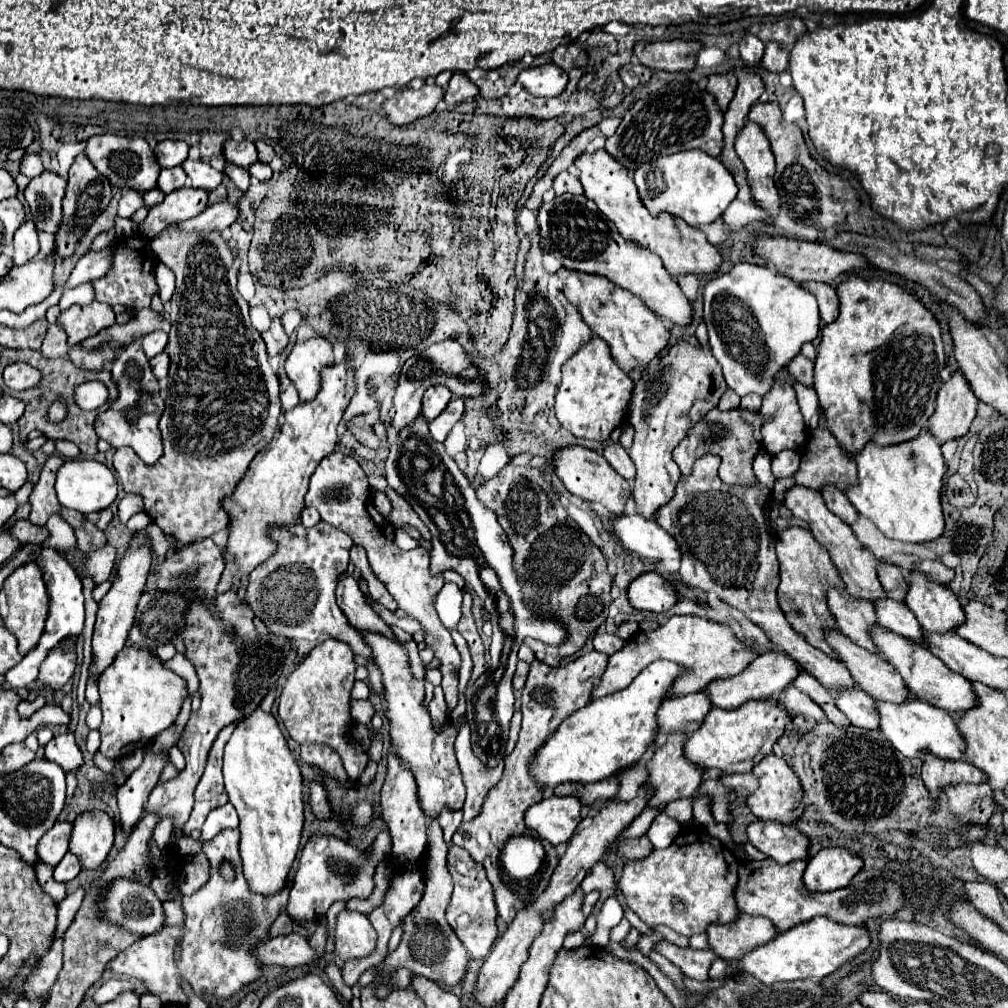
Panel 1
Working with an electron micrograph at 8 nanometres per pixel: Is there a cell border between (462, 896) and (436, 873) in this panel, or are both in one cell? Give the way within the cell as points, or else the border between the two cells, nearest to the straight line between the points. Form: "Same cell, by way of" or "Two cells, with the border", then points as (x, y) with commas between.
Two cells, with the border (448, 846), (447, 868), (453, 879), (453, 891), (446, 919), (453, 932), (457, 935), (457, 938), (461, 941), (461, 944), (467, 949), (470, 958)

